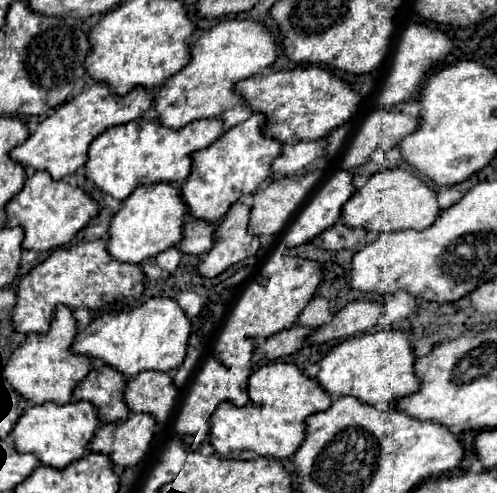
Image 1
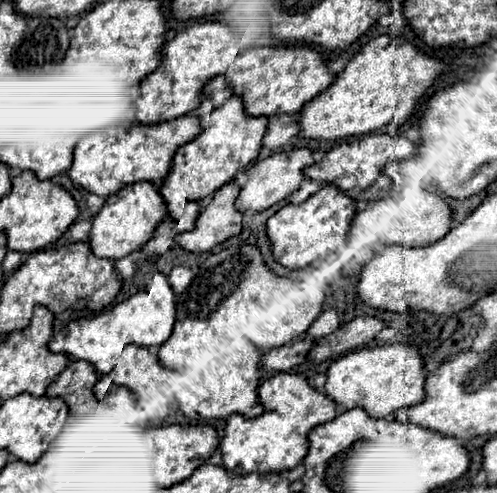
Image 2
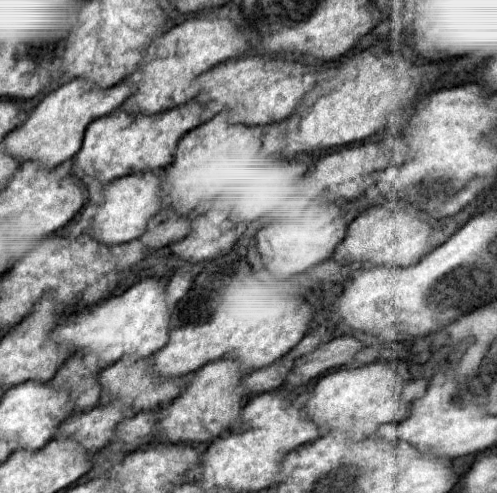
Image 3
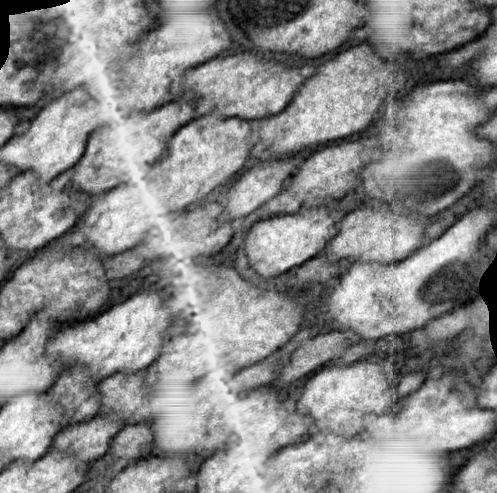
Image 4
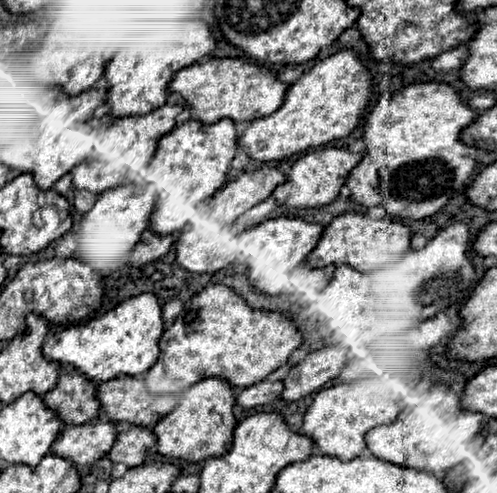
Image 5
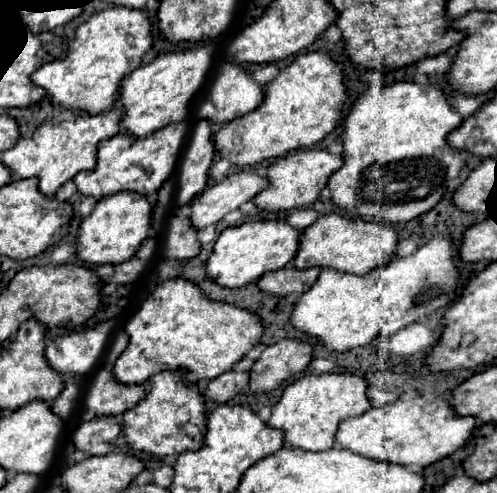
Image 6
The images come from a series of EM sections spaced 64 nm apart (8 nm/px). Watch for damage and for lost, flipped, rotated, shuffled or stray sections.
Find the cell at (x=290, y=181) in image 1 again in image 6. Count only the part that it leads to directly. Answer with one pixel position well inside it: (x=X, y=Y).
(x=235, y=190)

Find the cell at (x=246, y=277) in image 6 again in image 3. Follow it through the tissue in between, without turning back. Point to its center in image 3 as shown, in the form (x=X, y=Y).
(x=287, y=248)

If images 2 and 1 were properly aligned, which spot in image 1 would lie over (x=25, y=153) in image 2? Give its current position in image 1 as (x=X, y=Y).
(x=33, y=156)

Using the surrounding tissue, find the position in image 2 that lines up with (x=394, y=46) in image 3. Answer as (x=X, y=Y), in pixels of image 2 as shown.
(x=394, y=40)

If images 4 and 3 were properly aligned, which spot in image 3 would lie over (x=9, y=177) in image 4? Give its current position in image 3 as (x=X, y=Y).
(x=7, y=170)

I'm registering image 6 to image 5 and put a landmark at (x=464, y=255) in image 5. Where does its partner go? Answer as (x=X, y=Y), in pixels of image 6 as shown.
(x=460, y=256)

